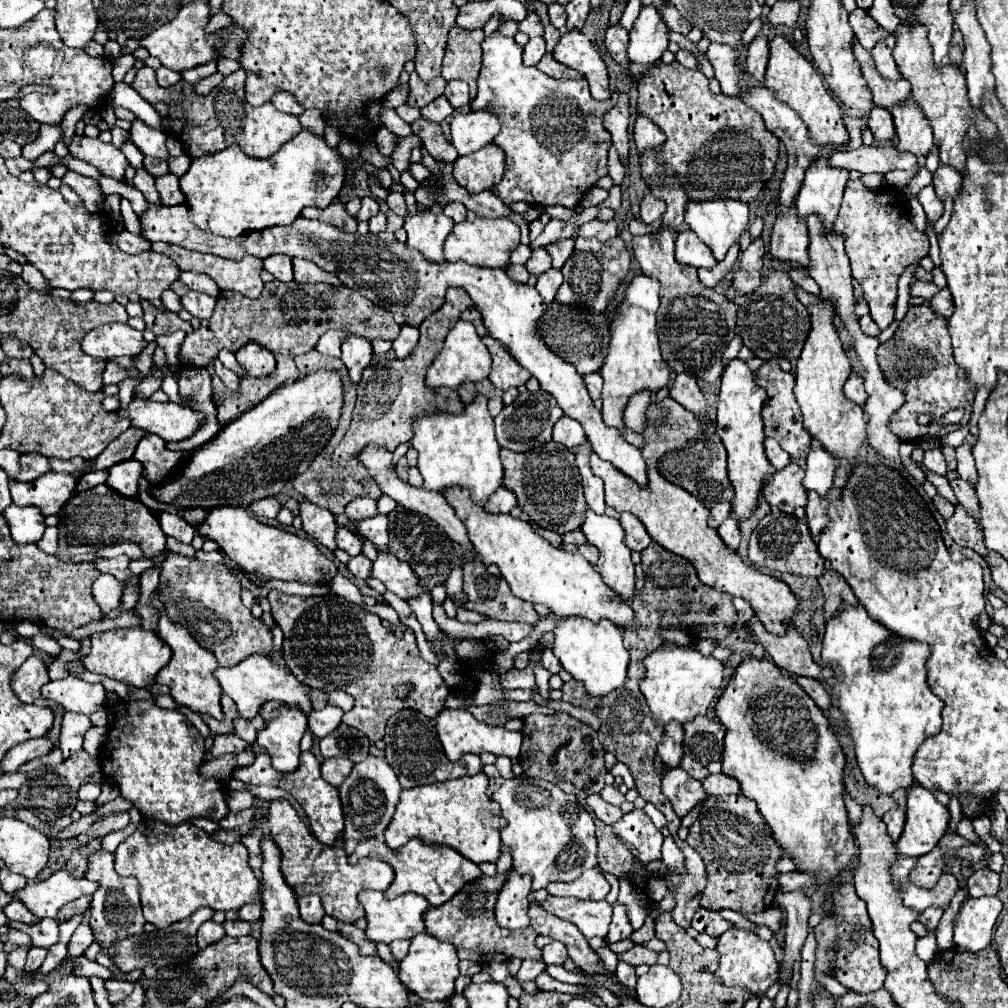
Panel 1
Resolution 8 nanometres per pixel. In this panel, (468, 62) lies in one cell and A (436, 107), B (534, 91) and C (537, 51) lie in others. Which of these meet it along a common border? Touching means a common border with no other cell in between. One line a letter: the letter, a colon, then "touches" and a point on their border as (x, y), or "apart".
A: apart
B: touches (480, 68)
C: apart

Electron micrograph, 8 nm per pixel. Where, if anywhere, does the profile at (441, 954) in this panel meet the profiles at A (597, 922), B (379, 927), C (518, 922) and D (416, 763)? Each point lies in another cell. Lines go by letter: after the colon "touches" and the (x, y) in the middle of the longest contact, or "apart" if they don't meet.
A: apart
B: touches (417, 933)
C: apart
D: apart

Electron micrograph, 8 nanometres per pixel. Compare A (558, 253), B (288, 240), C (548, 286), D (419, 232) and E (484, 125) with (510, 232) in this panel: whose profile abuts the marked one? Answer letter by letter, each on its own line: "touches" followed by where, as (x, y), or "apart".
A: apart
B: touches (475, 264)
C: apart
D: touches (445, 240)
E: apart

